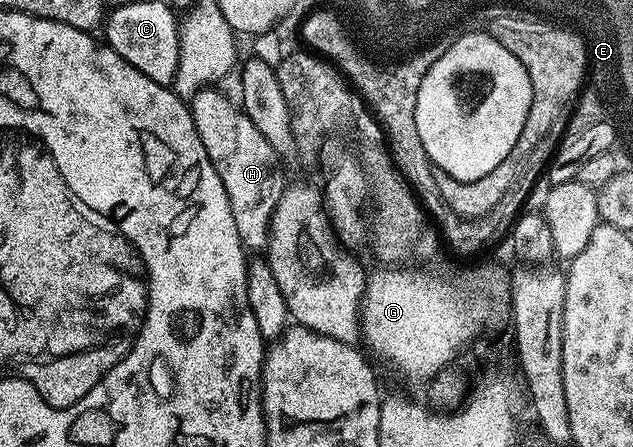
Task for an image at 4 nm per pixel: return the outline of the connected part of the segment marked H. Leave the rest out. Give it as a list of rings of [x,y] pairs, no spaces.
[[[217,88],[200,89],[188,103],[188,108],[199,132],[199,140],[203,140],[203,148],[215,172],[219,172],[219,180],[223,180],[239,240],[246,251],[264,251],[269,244],[269,225],[283,189],[281,170],[277,167],[279,156],[267,140],[263,140],[263,134],[251,124],[240,105],[220,94]]]

